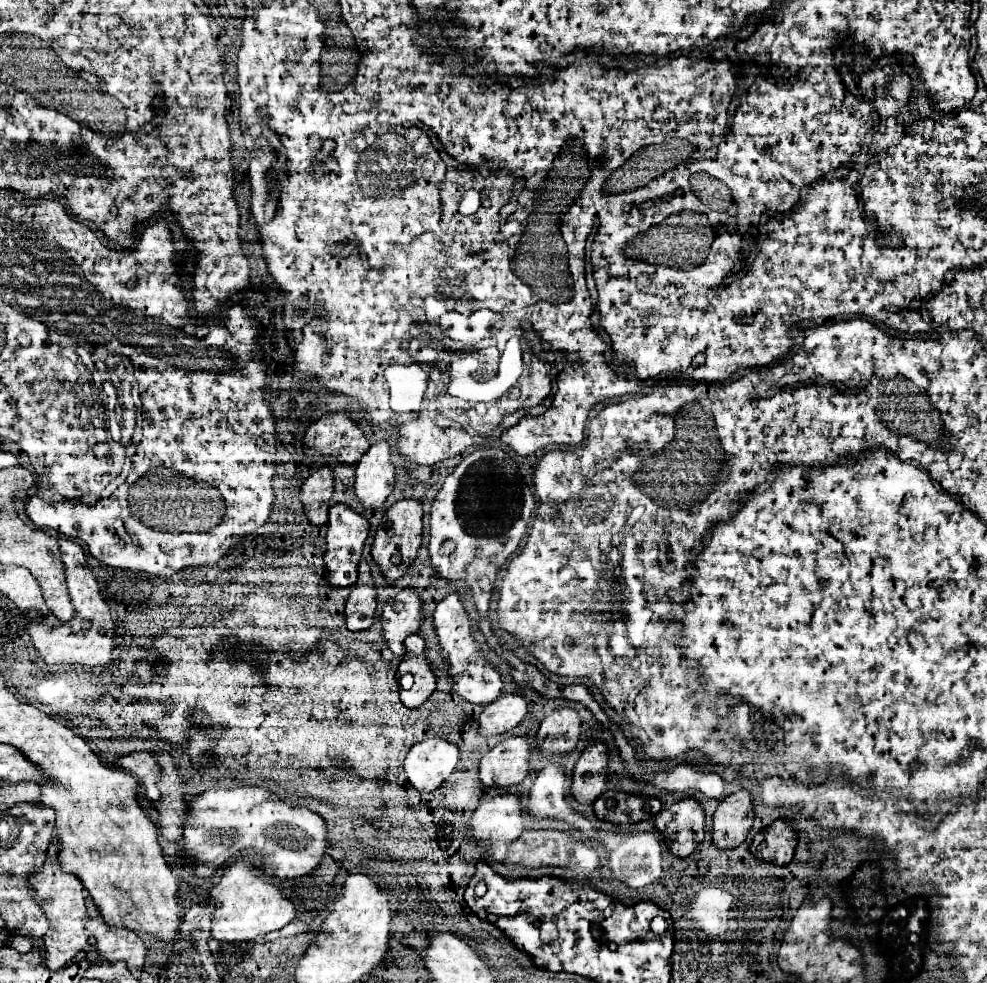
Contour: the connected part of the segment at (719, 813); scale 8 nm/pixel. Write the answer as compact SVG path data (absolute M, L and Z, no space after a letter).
M747 789L727 795L713 815L713 843L719 849L741 845L753 825L755 803Z

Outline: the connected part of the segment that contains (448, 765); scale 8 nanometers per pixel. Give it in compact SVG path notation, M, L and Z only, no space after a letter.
M425 737L405 757L407 781L421 791L437 789L459 763L459 747L449 739Z

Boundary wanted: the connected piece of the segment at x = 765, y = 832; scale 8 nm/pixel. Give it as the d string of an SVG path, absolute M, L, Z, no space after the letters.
M775 819L767 829L761 829L753 843L751 853L759 859L785 865L793 859L797 847L797 831L787 819Z

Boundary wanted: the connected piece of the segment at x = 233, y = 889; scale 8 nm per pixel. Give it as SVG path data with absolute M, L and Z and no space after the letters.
M247 857L225 869L221 881L209 891L209 897L217 905L211 923L211 937L221 943L255 941L269 931L277 931L289 925L297 917L295 905L281 893L279 887L267 881L265 869L259 865L251 865Z

